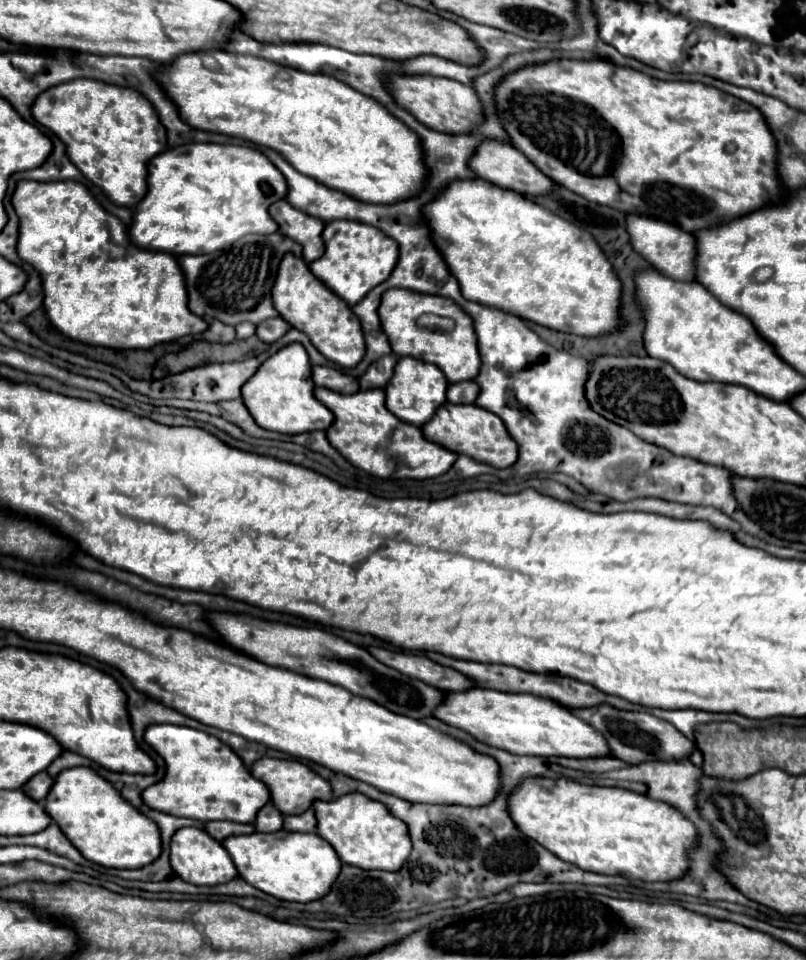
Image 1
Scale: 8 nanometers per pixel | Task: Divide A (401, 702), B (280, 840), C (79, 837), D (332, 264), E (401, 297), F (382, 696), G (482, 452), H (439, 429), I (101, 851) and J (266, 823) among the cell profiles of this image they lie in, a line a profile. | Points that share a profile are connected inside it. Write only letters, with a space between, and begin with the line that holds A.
A F
B
C I
D
E
G H
J

